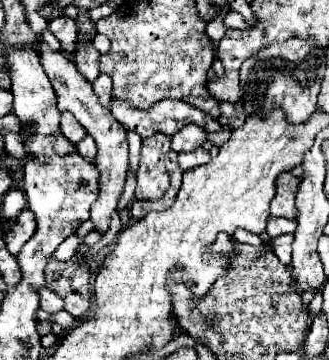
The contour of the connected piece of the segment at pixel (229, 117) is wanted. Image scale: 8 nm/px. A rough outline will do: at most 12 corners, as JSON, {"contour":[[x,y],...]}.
{"contour":[[221,103],[221,125],[235,129],[247,113],[241,103]]}

